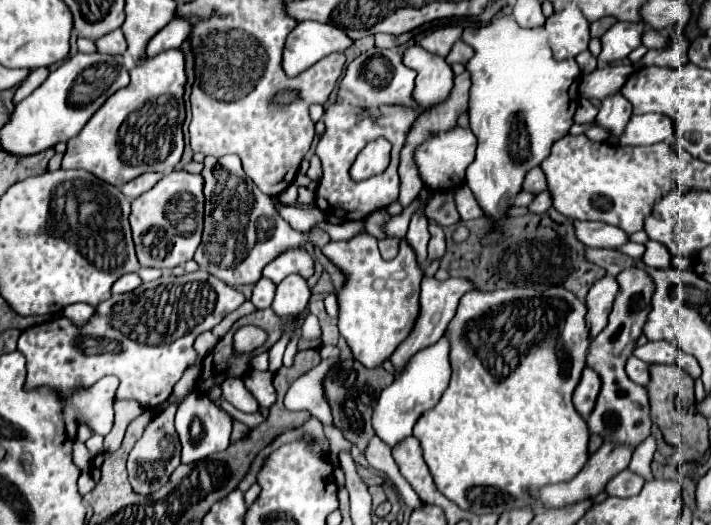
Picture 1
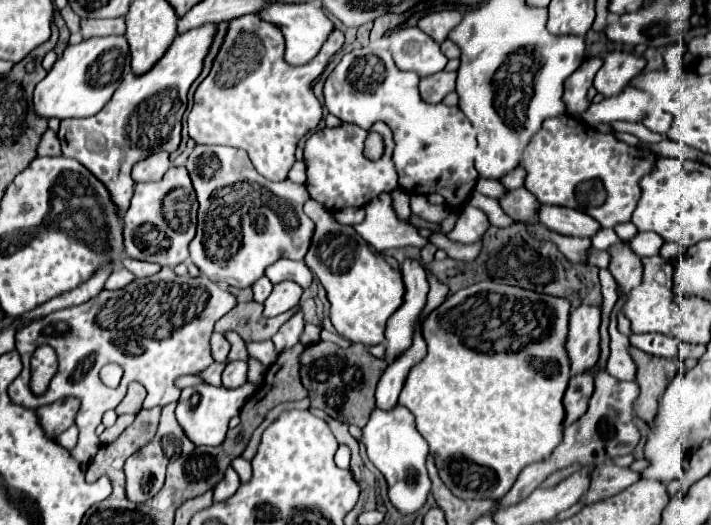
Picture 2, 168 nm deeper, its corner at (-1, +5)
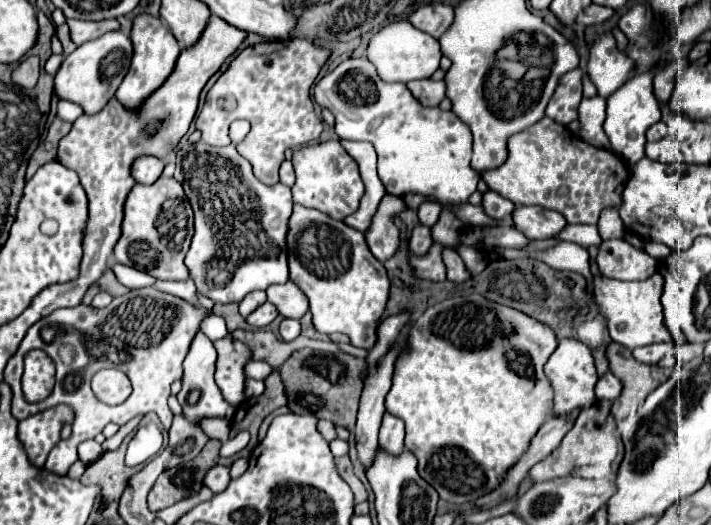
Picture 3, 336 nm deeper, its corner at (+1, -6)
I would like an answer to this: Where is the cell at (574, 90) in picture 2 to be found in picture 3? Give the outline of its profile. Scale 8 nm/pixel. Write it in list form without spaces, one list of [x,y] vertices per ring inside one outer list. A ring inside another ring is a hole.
[[[580,68],[562,76],[562,84],[558,84],[558,88],[546,108],[548,118],[552,118],[564,126],[578,120],[578,106],[582,102],[582,76],[584,76],[584,70],[580,70]]]

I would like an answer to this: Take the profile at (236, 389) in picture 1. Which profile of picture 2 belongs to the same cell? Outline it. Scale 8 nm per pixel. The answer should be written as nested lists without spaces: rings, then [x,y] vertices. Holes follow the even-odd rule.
[[[232,361],[226,365],[222,373],[222,385],[224,387],[240,387],[246,383],[246,371],[248,365],[244,361]]]

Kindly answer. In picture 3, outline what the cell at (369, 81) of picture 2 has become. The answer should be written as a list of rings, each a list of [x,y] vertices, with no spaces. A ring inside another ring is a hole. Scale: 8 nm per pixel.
[[[366,56],[340,62],[328,72],[314,90],[314,98],[320,106],[326,106],[336,118],[336,134],[344,140],[368,140],[378,154],[378,176],[388,194],[404,198],[406,194],[420,194],[434,198],[442,214],[432,226],[432,238],[438,244],[454,246],[460,242],[462,220],[454,208],[468,204],[468,198],[476,192],[480,174],[470,168],[472,156],[472,132],[454,116],[440,108],[424,108],[408,92],[402,82],[384,82],[374,64]]]

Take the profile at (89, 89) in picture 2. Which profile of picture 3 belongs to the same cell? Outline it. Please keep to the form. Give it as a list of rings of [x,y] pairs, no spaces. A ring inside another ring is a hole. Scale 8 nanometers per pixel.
[[[116,30],[116,32],[108,32],[100,36],[98,40],[90,40],[78,46],[62,62],[54,78],[54,94],[60,100],[78,104],[84,110],[84,114],[88,116],[98,114],[106,106],[106,102],[116,94],[120,82],[124,80],[130,68],[130,60],[132,60],[132,44],[124,32]]]

